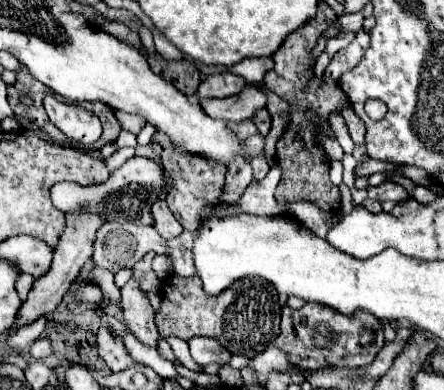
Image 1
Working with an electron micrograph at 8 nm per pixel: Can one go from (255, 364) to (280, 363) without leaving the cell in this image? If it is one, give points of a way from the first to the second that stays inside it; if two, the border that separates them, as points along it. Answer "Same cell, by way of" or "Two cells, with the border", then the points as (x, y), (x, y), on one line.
Same cell, by way of (268, 362)

